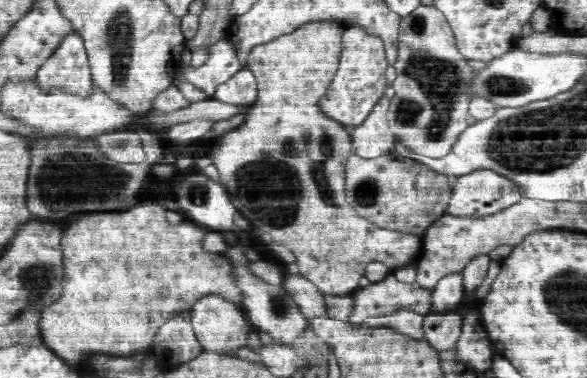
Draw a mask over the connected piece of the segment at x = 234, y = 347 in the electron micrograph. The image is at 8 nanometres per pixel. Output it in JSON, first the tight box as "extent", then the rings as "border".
{"extent":[186,294,253,354],"border":[[[218,294],[200,298],[186,315],[192,322],[194,334],[204,351],[236,354],[239,348],[247,345],[249,330],[253,328],[241,305],[230,302]]]}

